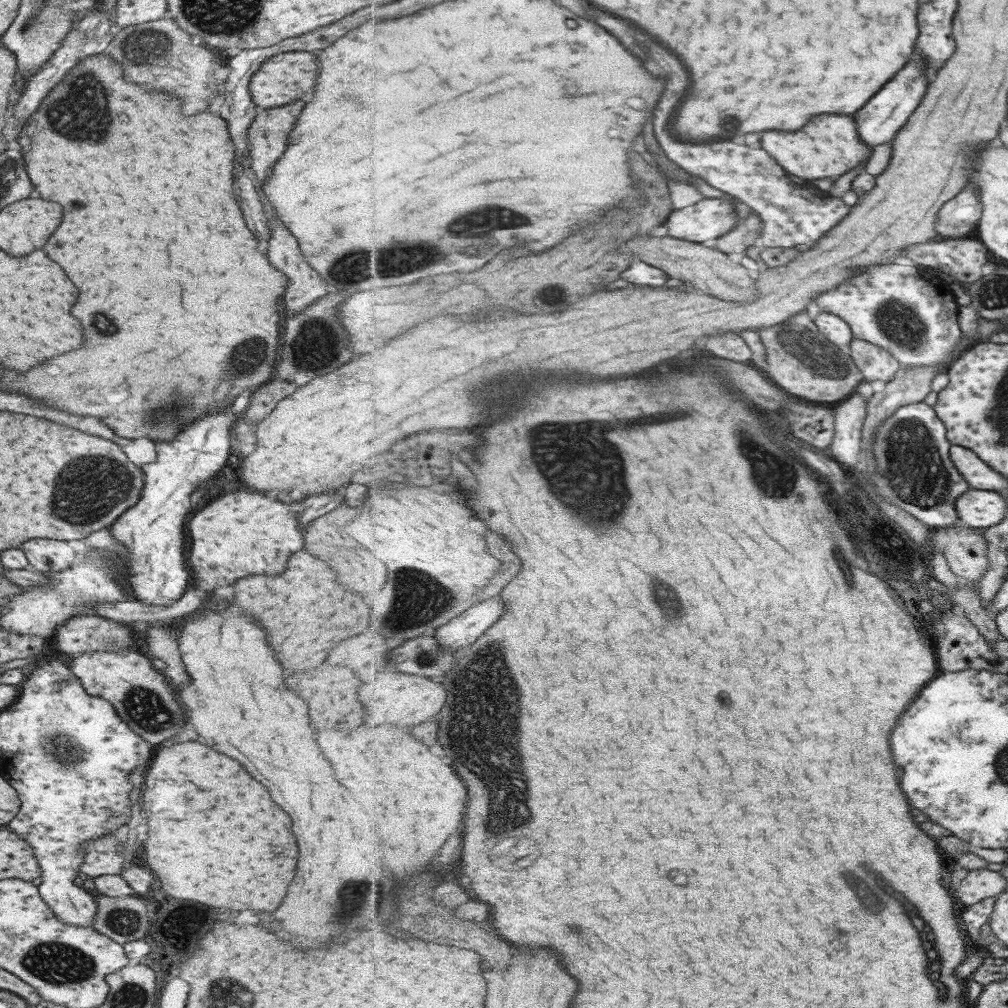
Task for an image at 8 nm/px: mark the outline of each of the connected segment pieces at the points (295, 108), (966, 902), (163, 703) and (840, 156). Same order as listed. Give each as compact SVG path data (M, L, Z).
M295 100L287 106L263 109L259 114L252 115L245 137L251 154L251 170L260 185L266 181L273 163L284 152L286 136L301 108L303 102Z
M979 869L970 871L961 883L961 887L955 890L957 898L967 908L1005 892L1007 880L1000 871Z
M129 649L87 650L69 658L69 672L80 680L89 696L96 696L111 703L117 716L149 744L171 740L183 728L183 712L177 704L173 690L167 686L163 674L155 670L150 660Z
M821 114L809 122L803 130L797 132L779 132L779 130L769 130L763 136L763 142L759 145L767 150L773 158L789 173L814 182L817 179L835 179L847 174L850 170L856 169L863 163L867 164L873 147L862 142L855 118L843 116L843 114Z

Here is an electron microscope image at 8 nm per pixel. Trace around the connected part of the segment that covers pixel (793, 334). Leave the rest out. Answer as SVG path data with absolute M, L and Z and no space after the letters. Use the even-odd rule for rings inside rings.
M781 322L779 326L759 330L765 348L766 371L772 382L791 394L813 402L833 402L846 399L863 380L860 369L850 355L840 355L830 347L830 341L817 329L812 332L801 325Z

